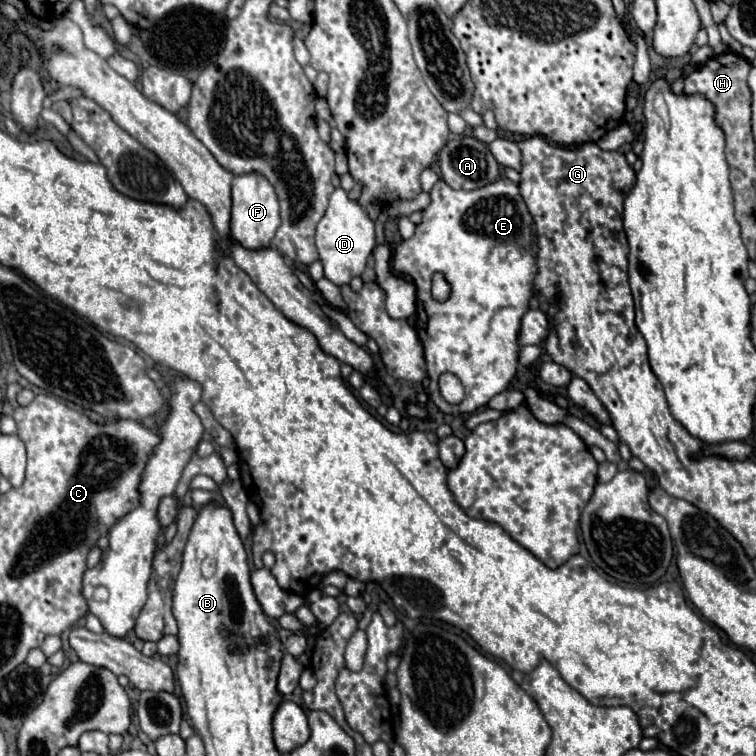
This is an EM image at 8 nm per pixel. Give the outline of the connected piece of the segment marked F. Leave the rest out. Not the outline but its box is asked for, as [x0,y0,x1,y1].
[231,172,279,250]

